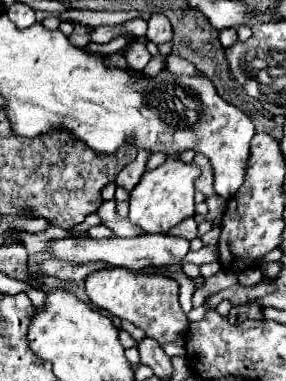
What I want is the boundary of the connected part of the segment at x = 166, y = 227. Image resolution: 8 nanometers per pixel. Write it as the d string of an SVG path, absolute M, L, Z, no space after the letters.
M177 154L167 156L167 162L157 170L143 174L141 182L131 192L129 220L145 234L167 234L181 220L195 214L193 180L199 176L199 170L195 168L195 164L181 164L177 158Z

